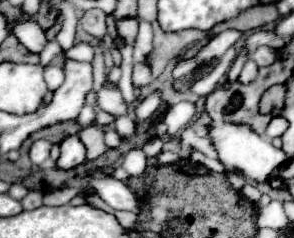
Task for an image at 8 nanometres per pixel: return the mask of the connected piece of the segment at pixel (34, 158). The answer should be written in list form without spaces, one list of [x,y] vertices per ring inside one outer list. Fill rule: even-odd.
[[[37,139],[31,149],[29,149],[29,157],[31,157],[31,163],[33,165],[43,165],[47,159],[49,159],[49,149],[51,149],[51,143],[45,141],[45,139]]]

